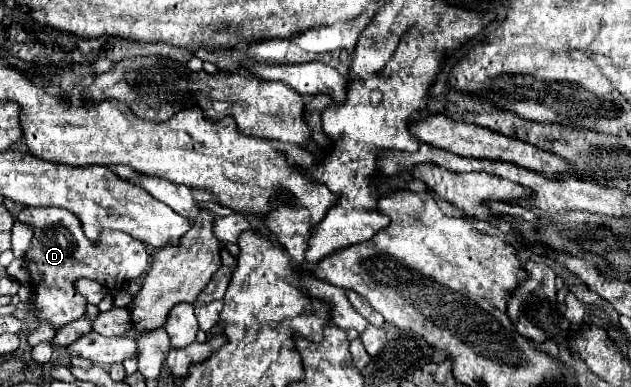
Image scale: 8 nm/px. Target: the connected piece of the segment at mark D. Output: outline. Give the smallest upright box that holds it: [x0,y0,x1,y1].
[19,207,149,333]

